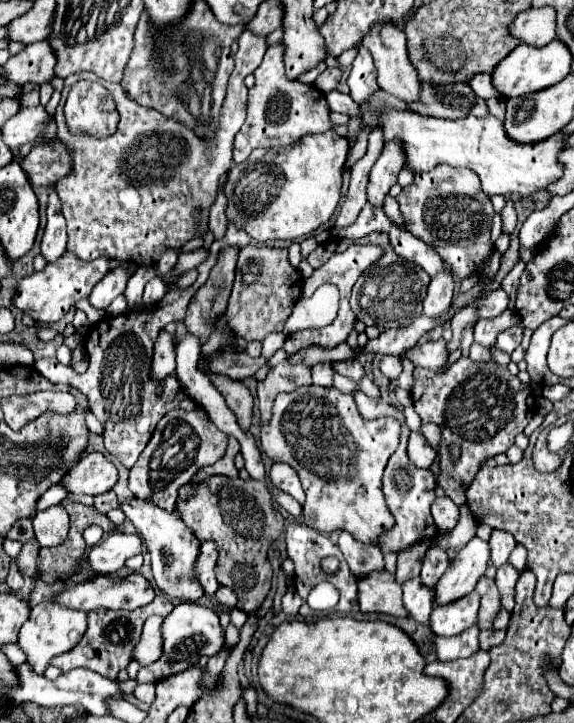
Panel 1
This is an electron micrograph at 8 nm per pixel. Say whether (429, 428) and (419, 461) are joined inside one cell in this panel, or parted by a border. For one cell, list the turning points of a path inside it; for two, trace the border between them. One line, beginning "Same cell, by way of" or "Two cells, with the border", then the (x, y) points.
Two cells, with the border (419, 430), (424, 434), (424, 437), (426, 437), (426, 439), (429, 440), (429, 442), (435, 447), (435, 450), (438, 451)

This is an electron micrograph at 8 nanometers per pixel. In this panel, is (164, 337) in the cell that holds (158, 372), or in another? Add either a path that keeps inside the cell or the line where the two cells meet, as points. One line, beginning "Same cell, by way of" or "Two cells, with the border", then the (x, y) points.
Same cell, by way of (168, 360)

